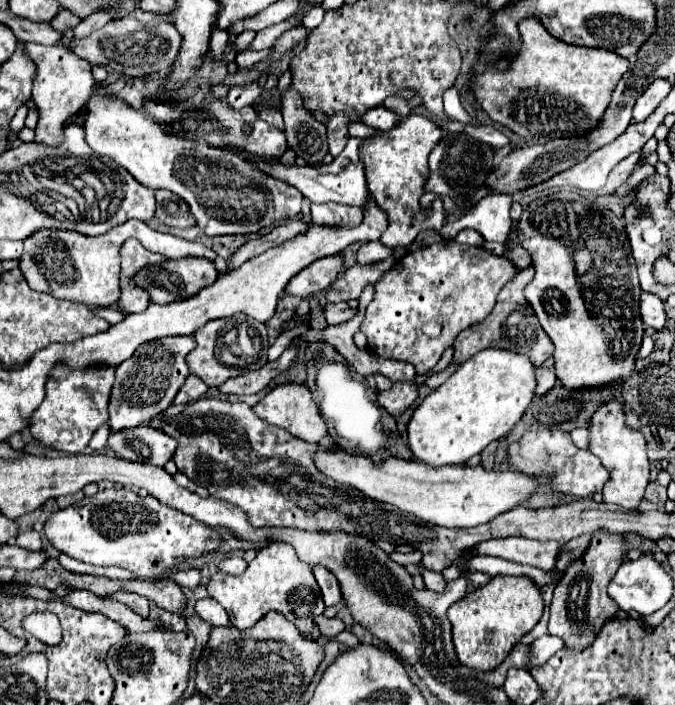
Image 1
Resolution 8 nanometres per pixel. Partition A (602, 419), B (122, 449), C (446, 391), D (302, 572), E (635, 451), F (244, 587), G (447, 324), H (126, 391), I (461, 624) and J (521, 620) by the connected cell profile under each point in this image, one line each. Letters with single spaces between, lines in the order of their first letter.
A E
B
C
D F
G
H
I J

